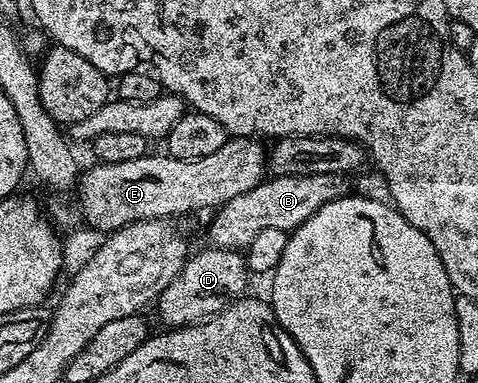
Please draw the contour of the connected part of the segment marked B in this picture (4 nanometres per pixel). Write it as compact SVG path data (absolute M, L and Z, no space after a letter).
M323 173L322 175L273 175L255 185L247 193L227 201L216 208L213 224L209 227L209 243L214 247L244 249L262 229L283 229L292 233L307 217L320 207L350 194L346 176Z

